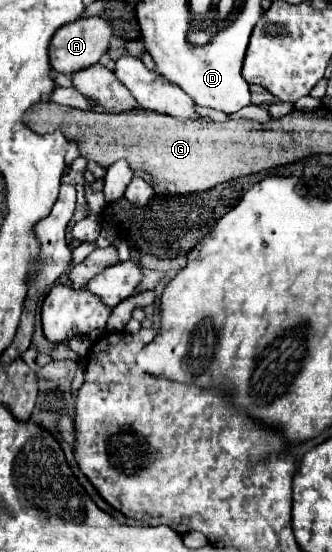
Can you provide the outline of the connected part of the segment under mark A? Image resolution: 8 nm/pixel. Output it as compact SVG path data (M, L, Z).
M100 16L78 18L74 22L64 24L64 28L60 28L60 32L56 32L52 36L52 42L48 48L52 70L60 72L60 74L72 74L72 72L78 72L80 68L88 68L88 66L96 64L106 54L110 38L112 38L112 28Z

